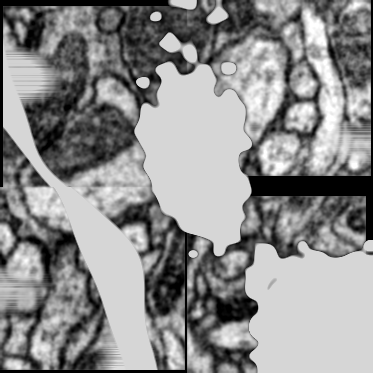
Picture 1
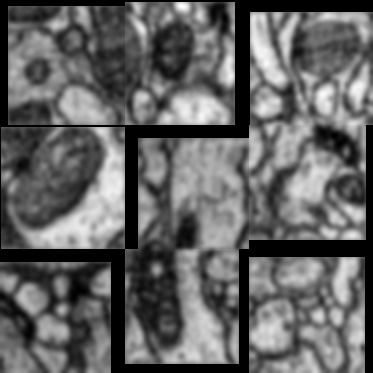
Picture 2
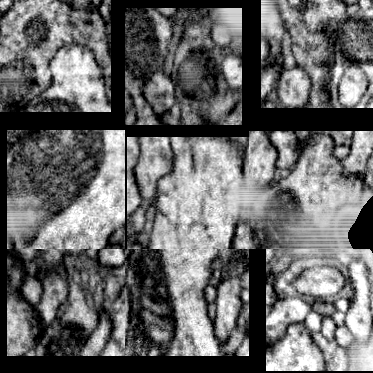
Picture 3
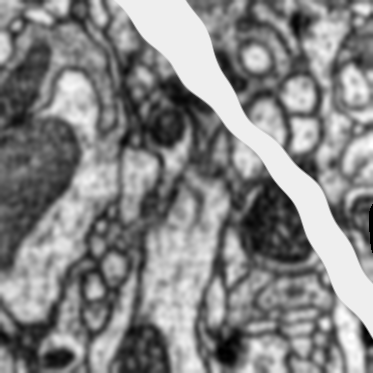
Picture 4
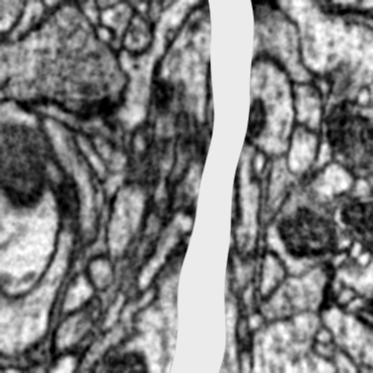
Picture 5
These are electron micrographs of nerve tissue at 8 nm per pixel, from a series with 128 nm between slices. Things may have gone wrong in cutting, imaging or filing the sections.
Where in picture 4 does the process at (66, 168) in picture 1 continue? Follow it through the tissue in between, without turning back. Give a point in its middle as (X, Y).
(43, 185)

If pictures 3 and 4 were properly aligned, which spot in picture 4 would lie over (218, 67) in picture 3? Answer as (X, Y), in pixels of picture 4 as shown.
(237, 51)

